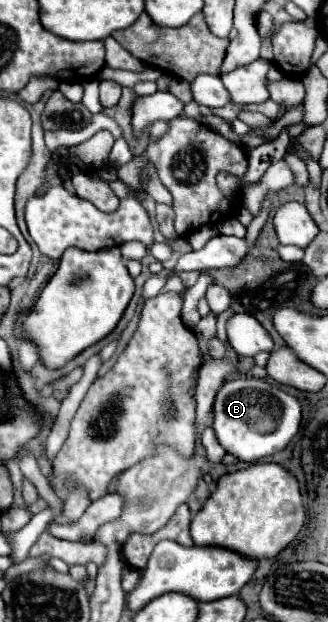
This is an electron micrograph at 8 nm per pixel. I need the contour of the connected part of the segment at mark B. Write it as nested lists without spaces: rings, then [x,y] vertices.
[[[238,378],[224,382],[216,394],[212,412],[212,428],[218,442],[228,454],[242,462],[256,462],[284,450],[300,430],[302,420],[300,402],[262,378]]]

